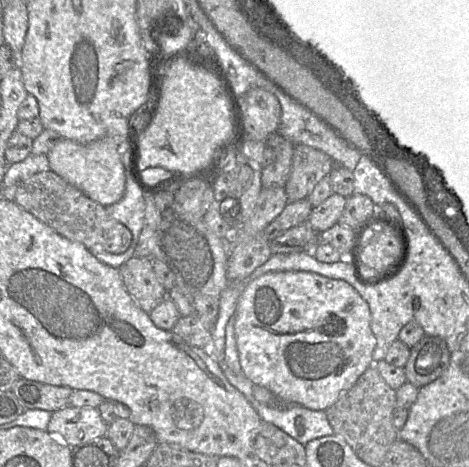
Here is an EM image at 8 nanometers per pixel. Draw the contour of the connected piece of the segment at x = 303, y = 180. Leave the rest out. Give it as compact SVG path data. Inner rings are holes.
M293 144L291 171L285 184L288 203L307 198L315 185L328 176L332 169L333 160L324 152L303 144Z

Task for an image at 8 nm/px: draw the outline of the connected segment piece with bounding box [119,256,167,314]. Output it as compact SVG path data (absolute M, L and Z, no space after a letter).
M133 256L119 268L127 292L148 314L167 297L167 291L153 271L152 260Z

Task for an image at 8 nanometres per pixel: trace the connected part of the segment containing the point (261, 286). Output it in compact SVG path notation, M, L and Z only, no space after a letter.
M281 271L266 273L252 280L239 297L235 311L235 338L242 374L254 385L271 391L279 400L288 404L297 404L311 410L323 410L332 406L357 382L358 378L374 365L372 354L376 347L376 338L371 329L371 313L367 302L347 282L331 279L317 273L305 271Z

